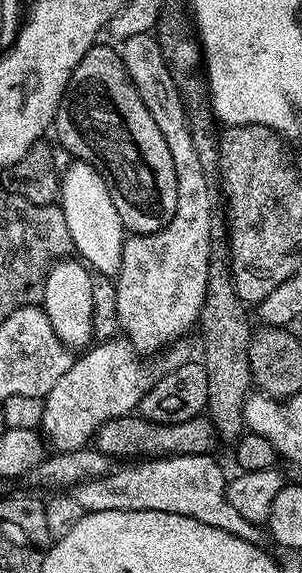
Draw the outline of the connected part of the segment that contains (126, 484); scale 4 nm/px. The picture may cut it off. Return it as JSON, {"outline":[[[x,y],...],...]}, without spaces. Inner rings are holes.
{"outline":[[[212,454],[174,455],[124,464],[121,470],[113,469],[100,478],[81,482],[75,487],[74,496],[85,512],[174,512],[178,516],[202,520],[202,524],[222,528],[234,536],[245,538],[247,542],[256,542],[257,527],[230,504],[224,470],[214,459]]]}

